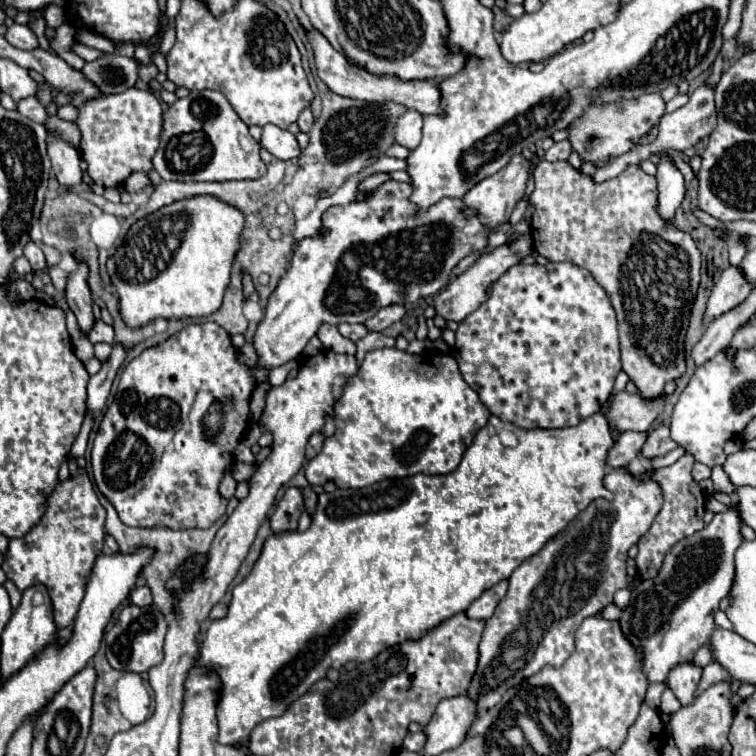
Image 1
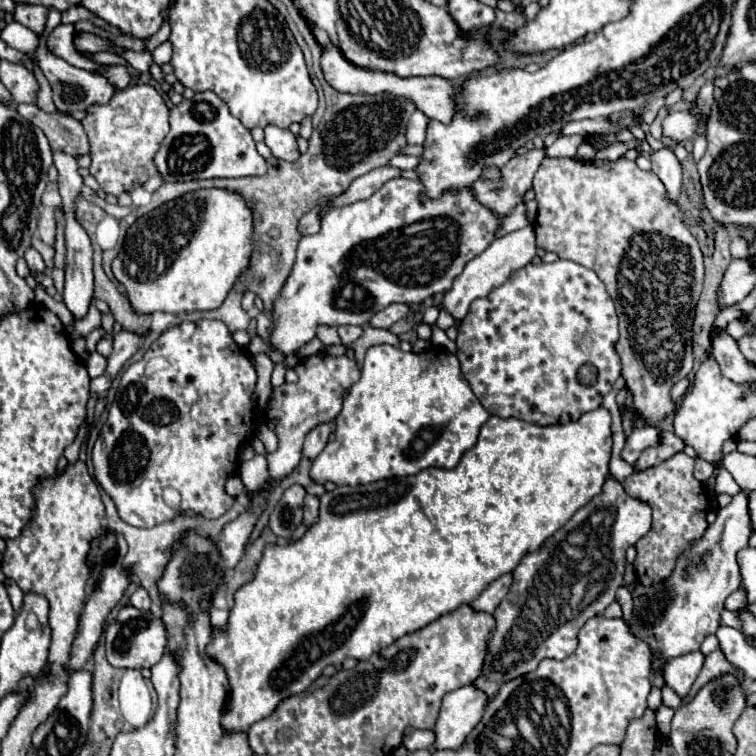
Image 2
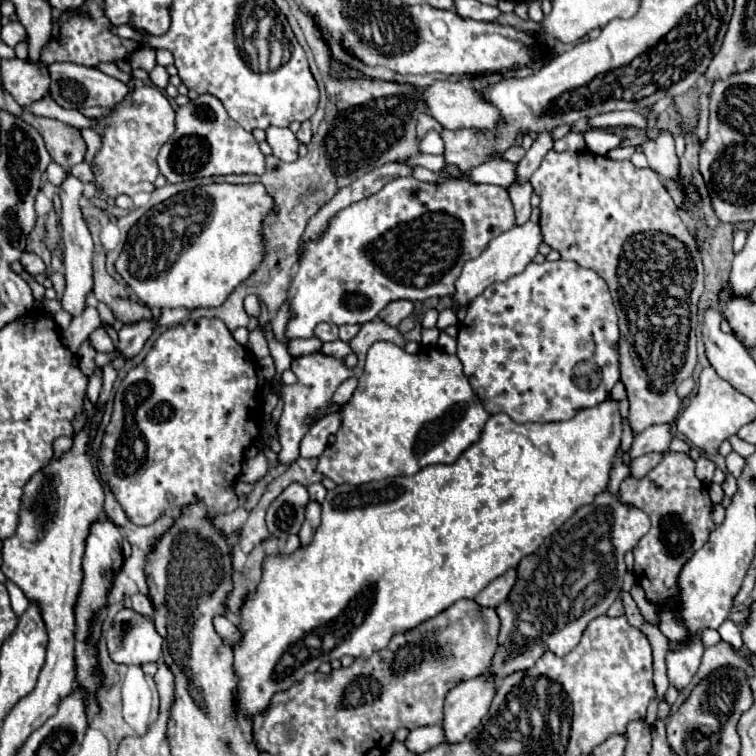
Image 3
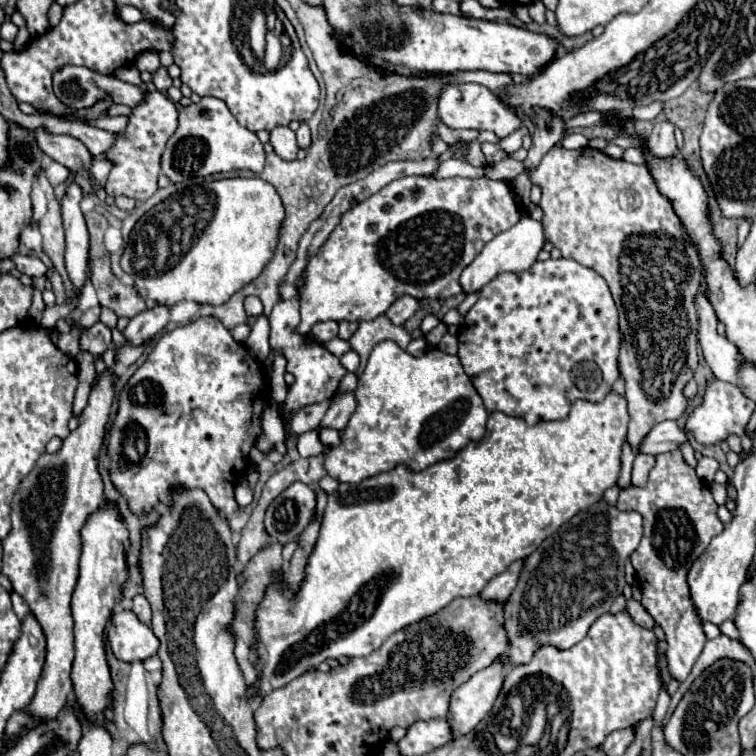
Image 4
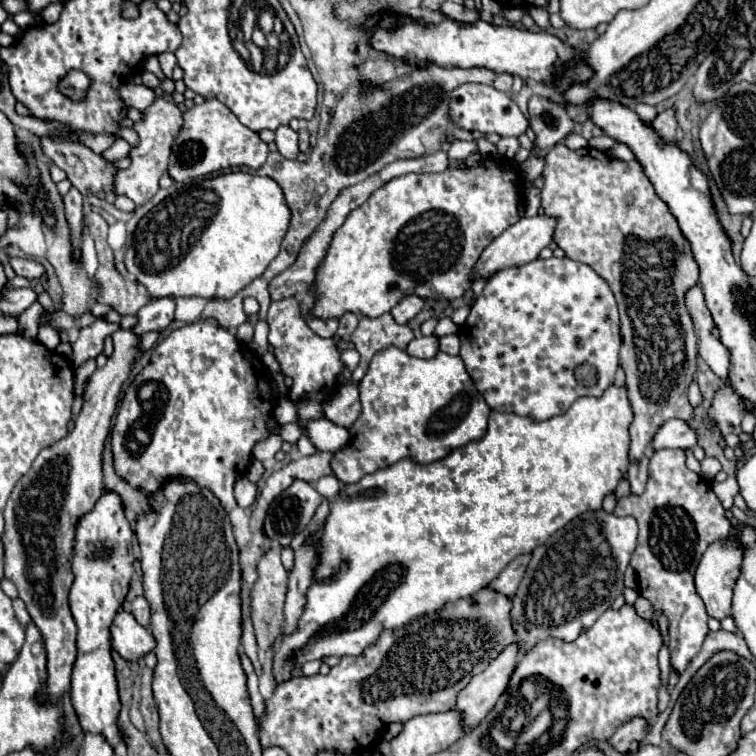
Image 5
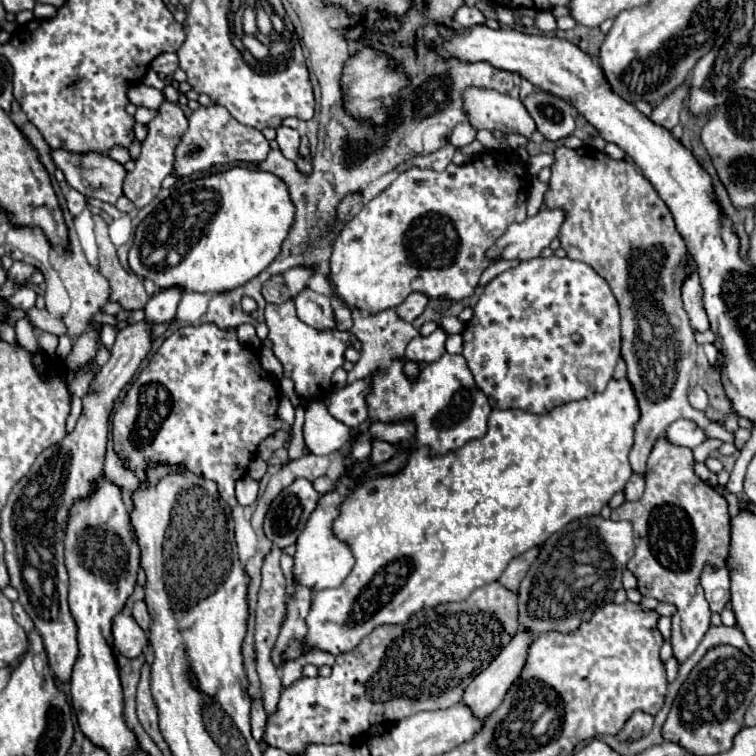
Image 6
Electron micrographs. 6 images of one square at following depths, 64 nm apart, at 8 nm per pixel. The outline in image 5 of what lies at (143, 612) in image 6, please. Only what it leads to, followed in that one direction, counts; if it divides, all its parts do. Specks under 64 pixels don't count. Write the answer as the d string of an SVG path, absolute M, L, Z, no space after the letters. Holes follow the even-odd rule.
M138 596L134 602L132 602L132 614L134 618L142 624L142 626L150 626L150 604L146 602L144 596Z

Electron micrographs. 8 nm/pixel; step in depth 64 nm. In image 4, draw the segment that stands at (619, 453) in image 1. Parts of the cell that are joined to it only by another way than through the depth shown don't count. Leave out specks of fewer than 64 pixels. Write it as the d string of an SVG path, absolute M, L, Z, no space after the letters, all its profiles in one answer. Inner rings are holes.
M666 420L656 424L640 442L638 452L640 454L664 454L664 452L672 452L678 450L678 446L682 442L686 442L686 432L678 426L678 422L674 420Z

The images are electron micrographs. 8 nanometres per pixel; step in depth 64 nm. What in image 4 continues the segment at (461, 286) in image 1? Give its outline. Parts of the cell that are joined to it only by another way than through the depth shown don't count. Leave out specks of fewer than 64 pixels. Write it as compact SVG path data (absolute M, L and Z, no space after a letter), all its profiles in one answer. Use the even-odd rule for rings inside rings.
M522 216L522 220L512 226L510 230L506 232L500 232L498 236L494 236L486 246L484 250L474 258L472 264L468 264L464 268L464 272L460 274L460 286L462 286L462 292L464 294L470 294L470 292L478 292L482 290L490 280L494 280L496 276L504 274L504 272L524 272L528 270L534 262L536 262L536 256L538 252L542 250L546 238L544 238L544 228L542 228L542 222L538 220L532 220L530 216Z

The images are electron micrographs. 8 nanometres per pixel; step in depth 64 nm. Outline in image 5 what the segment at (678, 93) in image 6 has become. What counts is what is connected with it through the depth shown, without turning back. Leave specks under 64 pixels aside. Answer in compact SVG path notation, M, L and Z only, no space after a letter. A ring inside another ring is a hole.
M666 110L666 112L660 112L654 122L652 122L652 128L656 130L656 134L666 142L666 144L674 144L676 142L676 118L674 118L674 112L672 110Z

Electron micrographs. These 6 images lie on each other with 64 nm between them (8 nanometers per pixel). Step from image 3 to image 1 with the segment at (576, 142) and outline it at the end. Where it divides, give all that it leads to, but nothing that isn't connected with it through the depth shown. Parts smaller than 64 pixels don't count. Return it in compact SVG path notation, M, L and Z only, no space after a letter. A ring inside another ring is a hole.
M568 140L556 142L550 150L546 150L546 160L548 162L558 162L558 160L566 160L572 154L572 146Z

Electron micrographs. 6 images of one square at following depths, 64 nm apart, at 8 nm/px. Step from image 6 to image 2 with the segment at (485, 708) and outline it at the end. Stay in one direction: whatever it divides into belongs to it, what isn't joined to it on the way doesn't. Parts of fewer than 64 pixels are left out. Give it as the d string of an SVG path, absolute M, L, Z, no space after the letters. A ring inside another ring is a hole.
M474 684L458 688L444 696L438 720L434 724L434 750L460 748L468 732L480 722L488 696L480 692Z

